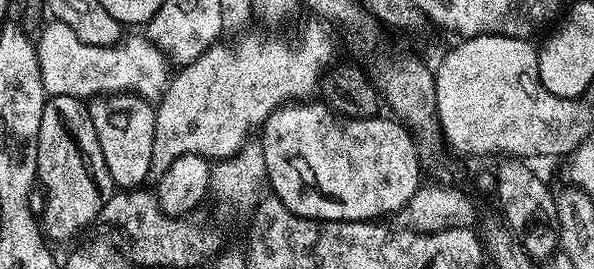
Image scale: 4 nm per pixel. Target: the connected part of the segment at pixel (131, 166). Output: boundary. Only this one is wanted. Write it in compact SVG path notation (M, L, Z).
M114 92L95 97L90 111L94 130L98 130L98 146L102 146L102 158L106 158L113 185L120 190L141 187L149 179L150 158L154 154L155 107L132 92Z

